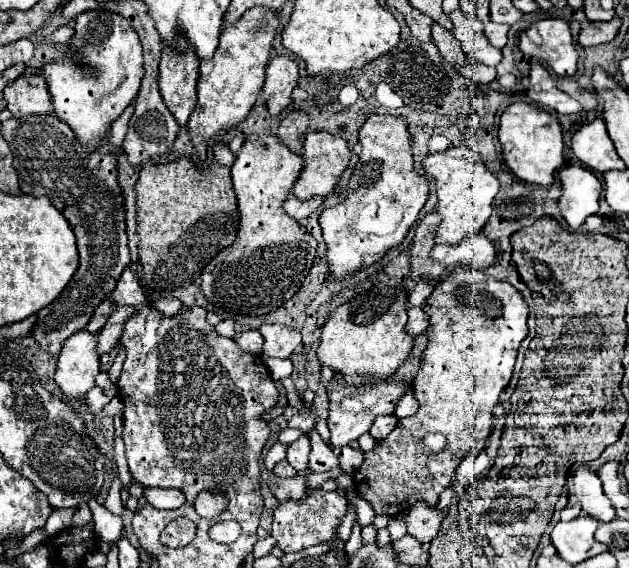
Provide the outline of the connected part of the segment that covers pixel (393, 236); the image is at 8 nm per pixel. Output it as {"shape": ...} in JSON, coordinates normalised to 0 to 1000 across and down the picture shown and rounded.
{"shape":[[[590,202],[571,231],[571,248],[577,255],[571,287],[561,298],[555,319],[555,343],[548,354],[529,361],[526,368],[514,368],[507,393],[514,403],[514,417],[520,424],[520,456],[523,477],[533,491],[548,488],[574,470],[599,463],[622,435],[638,431],[650,400],[663,389],[666,371],[672,368],[682,347],[682,319],[672,308],[660,305],[657,294],[657,266],[653,266],[653,234],[644,206],[625,202]]]}

